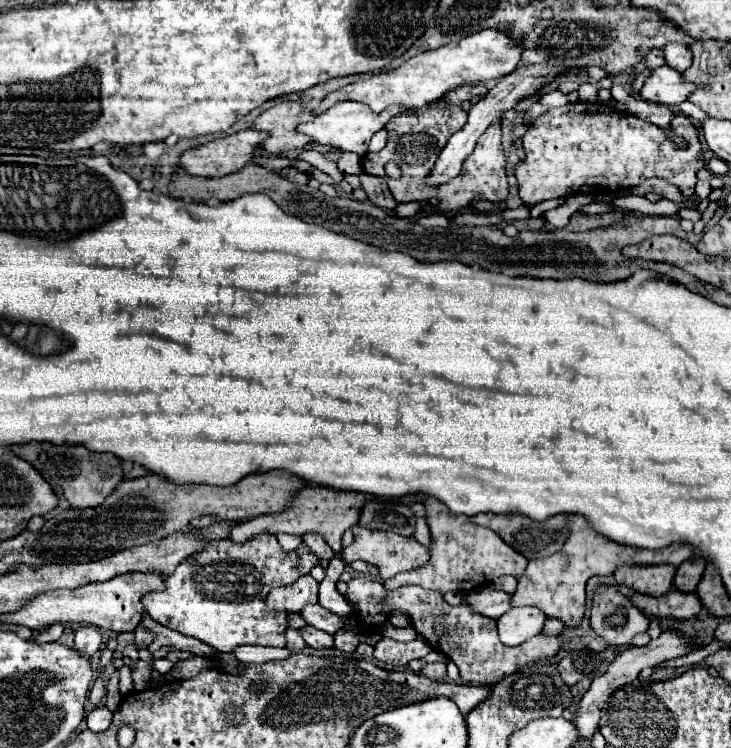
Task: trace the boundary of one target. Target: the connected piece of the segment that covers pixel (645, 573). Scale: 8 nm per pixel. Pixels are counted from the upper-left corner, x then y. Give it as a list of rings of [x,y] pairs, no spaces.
[[[660,564],[660,566],[634,566],[634,568],[618,568],[614,572],[616,584],[624,584],[640,594],[648,596],[662,596],[670,590],[672,578],[674,578],[676,568],[670,564]]]

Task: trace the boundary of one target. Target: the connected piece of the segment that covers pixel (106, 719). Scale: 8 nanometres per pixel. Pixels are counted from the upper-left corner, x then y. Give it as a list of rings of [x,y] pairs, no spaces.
[[[96,708],[96,710],[92,710],[88,714],[86,722],[88,722],[88,730],[104,732],[110,726],[110,722],[112,722],[112,712],[106,710],[106,708]]]

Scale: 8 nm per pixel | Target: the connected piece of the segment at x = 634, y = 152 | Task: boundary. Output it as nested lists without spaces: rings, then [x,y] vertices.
[[[576,102],[550,108],[546,114],[534,118],[532,126],[522,136],[526,158],[514,168],[520,198],[526,204],[538,204],[578,192],[608,194],[634,188],[648,178],[664,178],[678,186],[684,196],[692,196],[698,182],[696,172],[704,168],[704,160],[698,160],[702,152],[698,130],[690,118],[682,114],[676,114],[670,126],[688,142],[686,148],[676,148],[660,126],[632,114],[618,114],[614,110],[600,112],[598,104]]]

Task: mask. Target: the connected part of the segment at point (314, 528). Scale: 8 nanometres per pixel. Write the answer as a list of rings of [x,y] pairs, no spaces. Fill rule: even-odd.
[[[308,486],[308,488],[302,488],[300,492],[296,492],[296,496],[288,508],[274,512],[274,514],[262,514],[252,520],[236,522],[230,528],[228,538],[234,544],[244,544],[244,542],[256,538],[258,534],[266,534],[266,532],[268,534],[288,532],[288,534],[298,534],[298,536],[304,536],[308,532],[316,532],[316,534],[324,536],[324,540],[330,544],[334,554],[340,554],[342,534],[358,522],[358,512],[360,512],[362,504],[372,498],[374,496],[364,496],[364,494],[356,494],[356,492],[338,492],[338,490],[330,490],[330,488],[322,488],[322,486],[314,486],[314,488]]]

